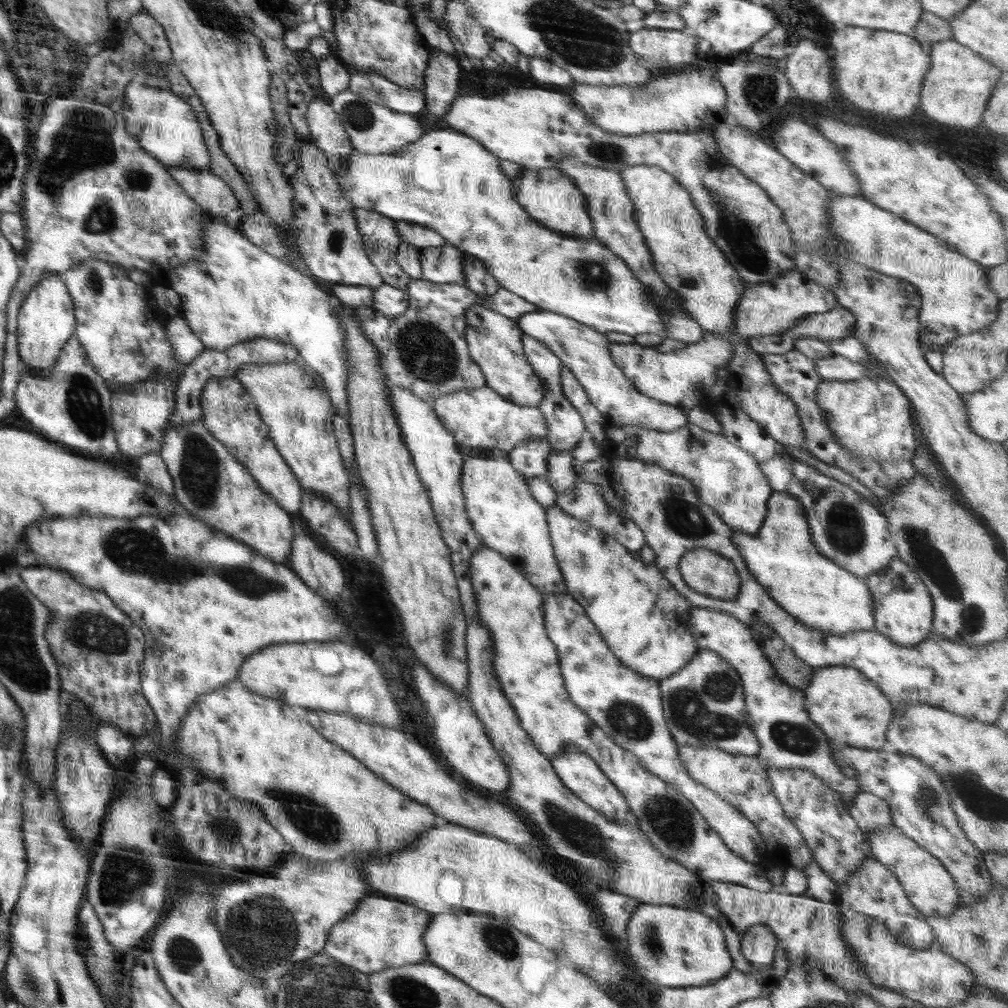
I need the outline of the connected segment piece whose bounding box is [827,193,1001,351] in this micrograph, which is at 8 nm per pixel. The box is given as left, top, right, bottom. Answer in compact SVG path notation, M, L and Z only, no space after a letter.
M834 193L827 213L830 213L830 228L833 234L837 236L841 244L847 245L848 257L852 261L866 265L889 277L907 280L919 288L921 300L918 318L920 321L919 345L922 344L929 351L933 350L932 346L942 348L959 336L969 335L971 332L988 327L998 318L1001 298L998 298L996 291L990 288L990 279L988 279L990 267L952 250L937 236L862 197Z

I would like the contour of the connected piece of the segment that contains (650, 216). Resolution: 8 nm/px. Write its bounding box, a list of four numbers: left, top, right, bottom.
[622,166,749,336]

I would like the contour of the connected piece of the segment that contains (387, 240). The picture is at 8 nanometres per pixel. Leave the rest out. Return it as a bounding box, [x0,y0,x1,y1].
[354,208,410,290]

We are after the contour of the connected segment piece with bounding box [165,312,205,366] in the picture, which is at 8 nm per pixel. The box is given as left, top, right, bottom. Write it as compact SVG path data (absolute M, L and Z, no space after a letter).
M181 312L165 324L165 332L168 342L172 344L174 358L182 366L190 364L205 349L204 343L198 339L196 333L186 323Z

